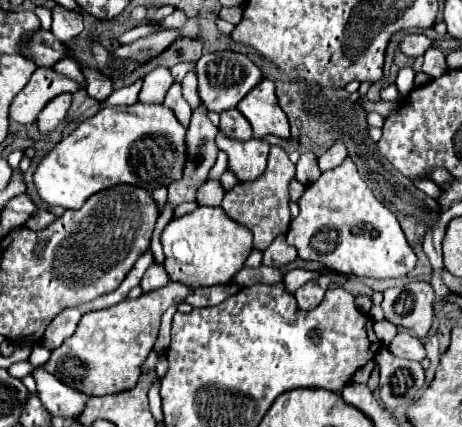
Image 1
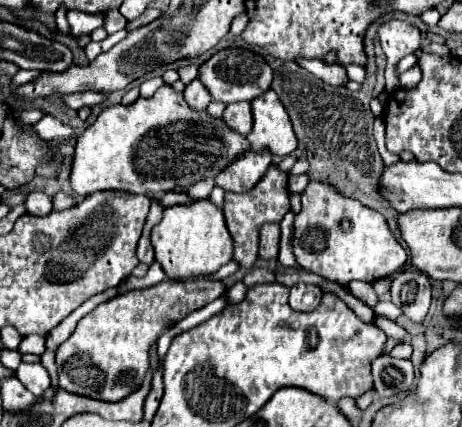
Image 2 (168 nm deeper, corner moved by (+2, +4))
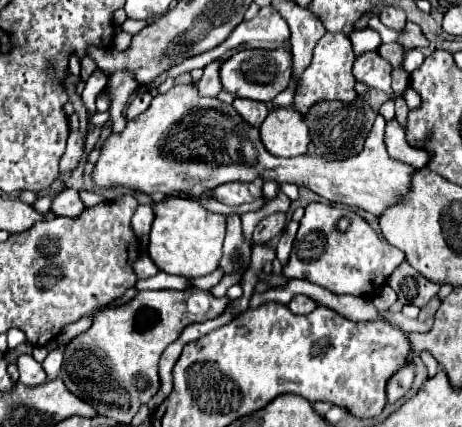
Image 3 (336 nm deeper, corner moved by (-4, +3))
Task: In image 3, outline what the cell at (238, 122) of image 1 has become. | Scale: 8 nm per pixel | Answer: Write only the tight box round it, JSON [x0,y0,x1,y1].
[232,99,268,127]

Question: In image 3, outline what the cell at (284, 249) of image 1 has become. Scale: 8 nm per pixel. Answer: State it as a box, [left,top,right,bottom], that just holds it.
[254,213,286,243]

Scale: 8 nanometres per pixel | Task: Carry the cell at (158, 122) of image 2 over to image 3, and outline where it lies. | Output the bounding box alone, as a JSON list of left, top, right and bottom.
[92,83,414,215]

